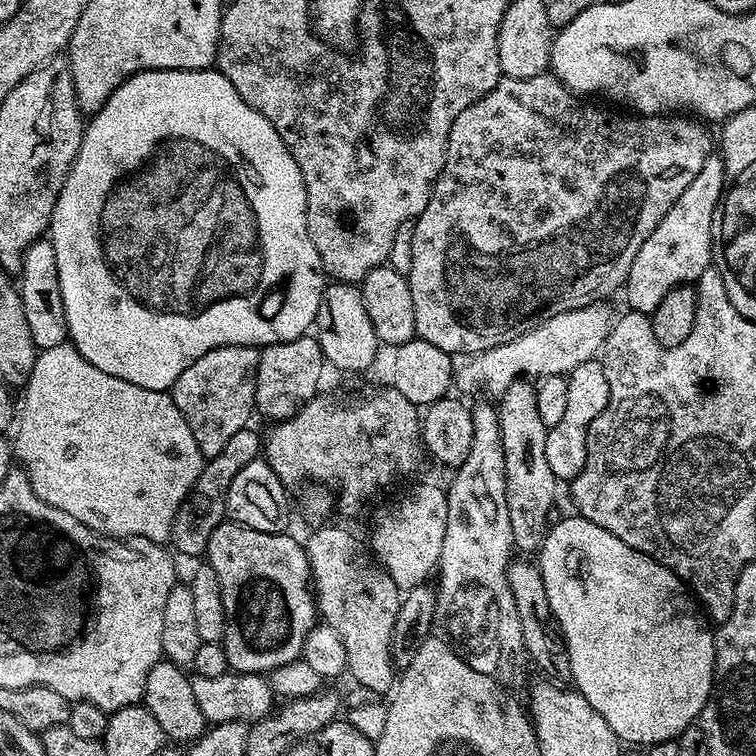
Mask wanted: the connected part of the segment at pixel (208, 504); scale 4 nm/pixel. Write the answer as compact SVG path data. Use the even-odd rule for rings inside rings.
M249 426L238 430L238 434L233 434L230 442L226 442L222 454L211 457L205 463L199 478L196 479L196 484L182 502L178 514L174 514L170 544L173 544L171 547L177 553L180 551L184 556L200 557L207 553L210 534L214 534L214 530L218 530L218 526L226 520L230 482L234 482L234 477L238 474L238 470L242 470L242 466L250 466L250 462L254 462L261 455L262 436L261 433L259 436L254 428Z

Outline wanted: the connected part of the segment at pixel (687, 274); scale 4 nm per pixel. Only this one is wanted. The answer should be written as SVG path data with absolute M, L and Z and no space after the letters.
M716 154L708 156L706 162L702 162L702 170L698 170L694 182L678 194L678 202L670 206L662 222L654 226L650 238L642 242L642 250L638 250L634 266L630 266L622 295L628 299L627 307L631 311L652 313L666 294L680 285L699 281L701 274L713 263L712 223L725 187L723 159Z

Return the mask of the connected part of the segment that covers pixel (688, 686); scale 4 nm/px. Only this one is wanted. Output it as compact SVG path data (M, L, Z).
M565 515L557 524L549 527L538 553L538 567L542 574L542 582L546 586L546 595L550 597L550 610L554 610L558 618L564 641L568 647L575 691L584 696L586 702L590 702L590 706L594 706L594 710L602 714L602 718L606 718L610 730L614 730L614 734L625 745L647 746L663 740L674 740L699 717L700 711L706 706L708 695L712 693L712 679L716 673L716 638L713 629L706 623L691 591L673 574L671 568L659 564L657 560L653 560L644 552L626 546L622 538L614 538L610 530L602 530L602 526L594 526L594 522L590 522L584 516L571 515Z

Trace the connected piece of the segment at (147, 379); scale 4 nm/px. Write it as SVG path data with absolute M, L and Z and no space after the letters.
M177 70L174 72L140 72L137 76L130 77L110 98L94 113L87 121L84 137L80 143L80 149L76 155L76 160L72 163L72 168L68 172L66 182L62 186L60 195L56 198L52 223L50 225L50 239L54 246L54 254L58 258L58 282L62 286L62 306L66 306L66 322L68 323L68 340L98 370L106 370L106 374L114 374L114 378L122 378L126 382L134 382L134 386L142 386L146 390L158 390L168 392L172 383L190 366L190 362L198 362L202 354L210 354L210 350L221 348L222 346L238 346L245 344L251 348L266 344L281 344L297 340L299 336L305 335L315 325L316 315L320 309L320 304L324 301L324 290L326 287L326 277L324 267L318 258L318 250L314 250L314 242L310 242L310 234L306 226L306 186L302 178L302 170L298 170L298 162L290 154L286 142L278 138L278 130L270 126L258 110L254 110L230 86L230 82L219 70Z

